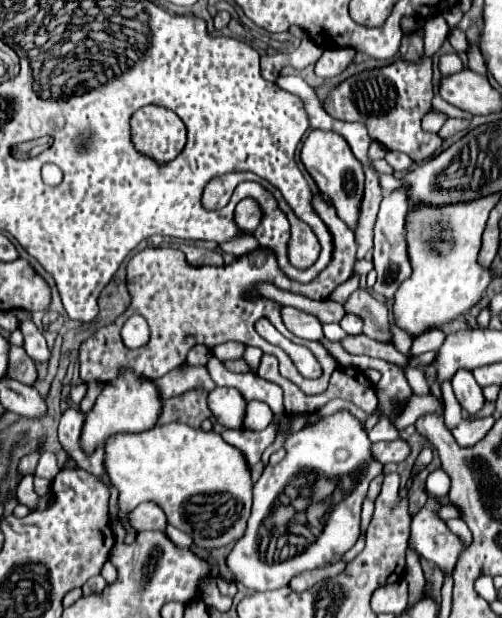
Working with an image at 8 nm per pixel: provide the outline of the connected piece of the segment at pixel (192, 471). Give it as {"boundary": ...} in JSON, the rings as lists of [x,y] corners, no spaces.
{"boundary":[[[167,423],[141,433],[115,433],[105,441],[105,473],[109,475],[113,487],[119,491],[119,519],[127,533],[134,533],[127,517],[143,501],[157,503],[171,525],[189,533],[195,545],[205,549],[225,547],[243,537],[247,519],[251,515],[251,475],[245,457],[239,449],[233,449],[223,441],[221,435],[201,429],[193,429],[183,423]]]}

